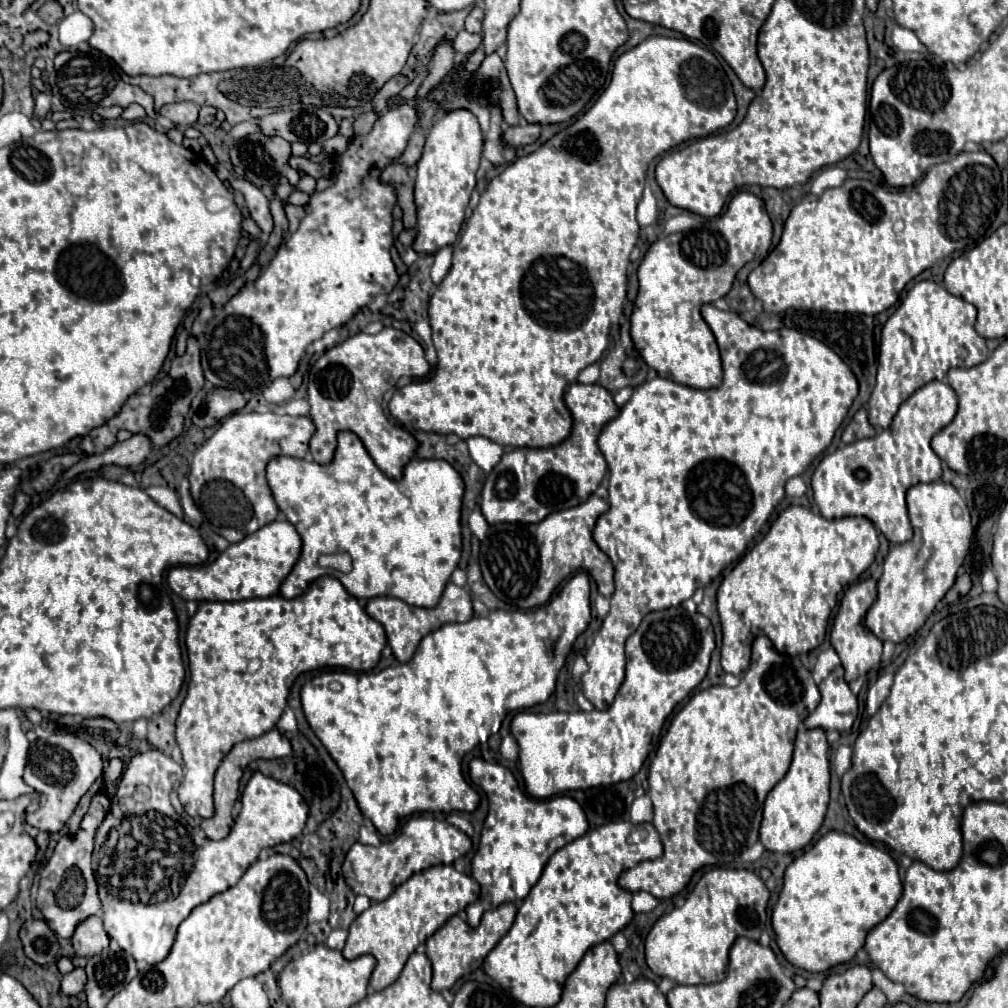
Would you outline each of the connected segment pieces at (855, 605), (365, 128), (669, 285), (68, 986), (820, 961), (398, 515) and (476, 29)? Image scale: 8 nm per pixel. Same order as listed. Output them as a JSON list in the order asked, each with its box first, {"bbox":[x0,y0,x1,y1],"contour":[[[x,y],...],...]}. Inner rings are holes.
[{"bbox":[831,580,883,682],"contour":[[[861,580],[857,584],[851,584],[845,592],[843,598],[839,602],[837,614],[833,618],[833,626],[831,626],[831,644],[835,648],[835,652],[841,658],[841,666],[845,668],[845,680],[851,682],[859,676],[865,676],[871,668],[879,666],[881,660],[881,648],[883,642],[863,624],[863,618],[869,610],[869,606],[875,602],[877,596],[877,582],[875,580]]]},{"bbox":[353,110,377,134],"contour":[[[369,110],[369,112],[363,112],[363,114],[359,114],[355,120],[353,120],[353,130],[357,132],[357,134],[367,134],[369,130],[371,130],[371,126],[373,126],[373,122],[377,120],[377,112],[375,110]]]},{"bbox":[631,192,773,390],"contour":[[[737,192],[723,216],[703,218],[697,228],[663,236],[651,244],[637,270],[639,292],[631,312],[631,338],[637,352],[661,378],[701,390],[721,384],[721,358],[715,336],[699,314],[701,304],[723,298],[731,290],[735,274],[749,260],[769,252],[771,236],[773,226],[763,202],[751,192]],[[721,218],[725,232],[717,230]]]},{"bbox":[61,968,87,996],"contour":[[[75,968],[73,972],[69,972],[69,974],[63,976],[63,980],[61,980],[61,992],[67,994],[67,996],[77,996],[79,992],[83,992],[85,982],[87,982],[85,970],[83,968]]]},{"bbox":[771,830,901,972],"contour":[[[831,830],[785,870],[783,888],[771,912],[777,946],[793,966],[827,972],[855,956],[865,944],[867,932],[895,908],[901,892],[897,864],[885,850]]]},{"bbox":[267,432,463,608],"contour":[[[339,432],[339,444],[335,456],[329,464],[307,462],[303,458],[277,456],[267,464],[267,482],[271,494],[279,506],[279,512],[295,526],[301,536],[303,548],[301,556],[295,562],[291,574],[283,580],[279,594],[283,598],[301,596],[307,586],[319,576],[335,576],[347,592],[355,598],[375,598],[375,596],[393,596],[411,606],[433,608],[443,588],[457,568],[461,558],[461,498],[463,498],[463,480],[459,472],[445,460],[421,460],[411,458],[399,480],[387,478],[367,454],[363,442],[355,432]],[[331,552],[349,552],[353,558],[353,570],[349,574],[337,572],[333,568],[319,568],[319,554]]]},{"bbox":[465,6,483,34],"contour":[[[475,6],[465,20],[465,30],[473,34],[481,34],[481,24],[483,24],[483,10]]]}]

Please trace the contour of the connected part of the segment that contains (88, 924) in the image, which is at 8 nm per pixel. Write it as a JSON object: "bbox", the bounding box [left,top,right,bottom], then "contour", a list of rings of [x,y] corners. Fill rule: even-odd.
{"bbox":[71,916,109,958],"contour":[[[91,916],[83,924],[77,926],[71,942],[73,942],[73,948],[75,948],[77,956],[91,958],[91,956],[103,952],[109,946],[109,936],[103,930],[101,918],[99,916]]]}

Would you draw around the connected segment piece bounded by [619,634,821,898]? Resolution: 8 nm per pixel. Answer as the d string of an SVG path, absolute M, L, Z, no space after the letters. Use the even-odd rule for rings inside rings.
M763 634L755 638L751 666L735 688L719 684L693 694L673 716L649 766L647 794L653 800L653 826L661 836L665 852L657 860L645 860L625 870L619 876L619 886L629 892L645 890L655 898L671 898L689 884L691 876L699 868L731 864L743 850L753 846L759 840L763 800L787 774L797 726L817 708L819 700L819 688L813 682L811 672L801 664L799 656L777 652L771 640Z

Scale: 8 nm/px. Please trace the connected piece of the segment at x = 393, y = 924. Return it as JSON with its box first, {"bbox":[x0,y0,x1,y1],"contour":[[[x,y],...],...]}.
{"bbox":[343,864,481,990],"contour":[[[437,864],[425,868],[423,872],[417,872],[399,888],[395,888],[395,892],[387,900],[373,902],[351,922],[343,956],[347,960],[353,960],[361,954],[371,954],[377,960],[377,966],[371,974],[369,986],[373,990],[383,990],[397,980],[409,954],[415,952],[415,948],[425,942],[435,930],[439,930],[453,914],[473,904],[479,898],[479,892],[481,888],[475,879],[458,872],[453,866]]]}

